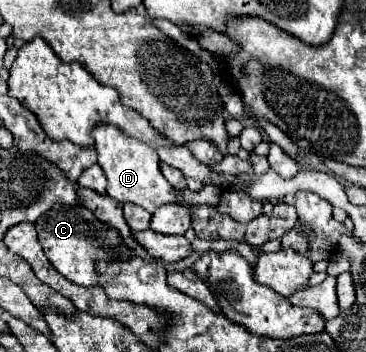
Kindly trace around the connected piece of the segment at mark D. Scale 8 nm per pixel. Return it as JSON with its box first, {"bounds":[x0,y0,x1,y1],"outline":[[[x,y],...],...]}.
{"bounds":[93,124,177,212],"outline":[[[101,124],[93,130],[95,150],[97,150],[97,164],[103,168],[107,176],[107,196],[115,198],[119,204],[137,204],[147,212],[155,212],[163,204],[177,204],[177,190],[165,180],[159,170],[159,158],[155,150],[141,144],[139,140],[131,140],[123,136],[119,128],[111,124]]]}

